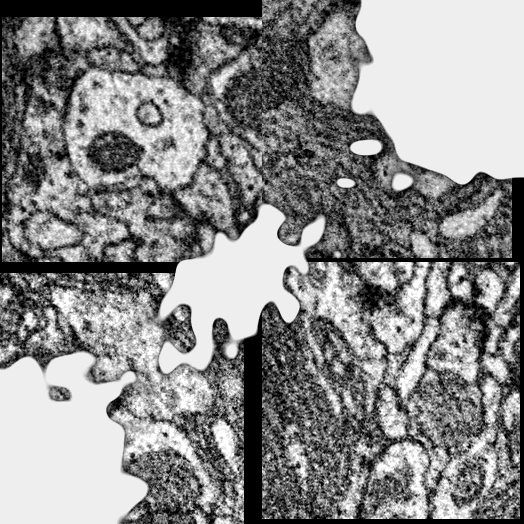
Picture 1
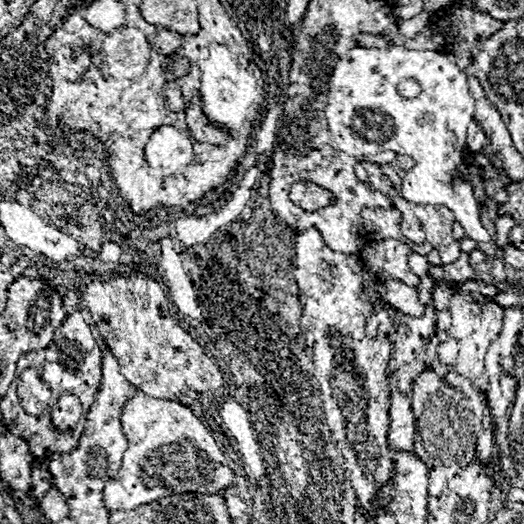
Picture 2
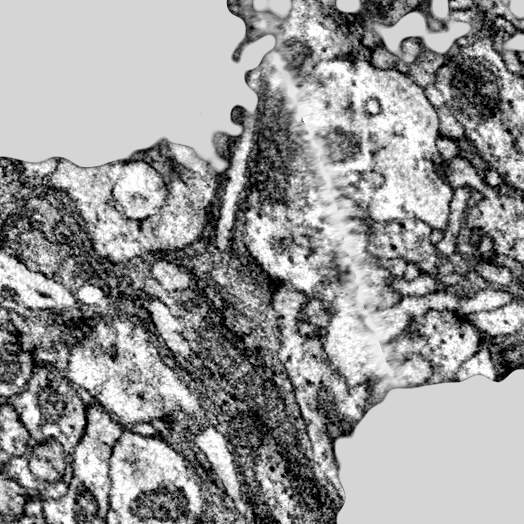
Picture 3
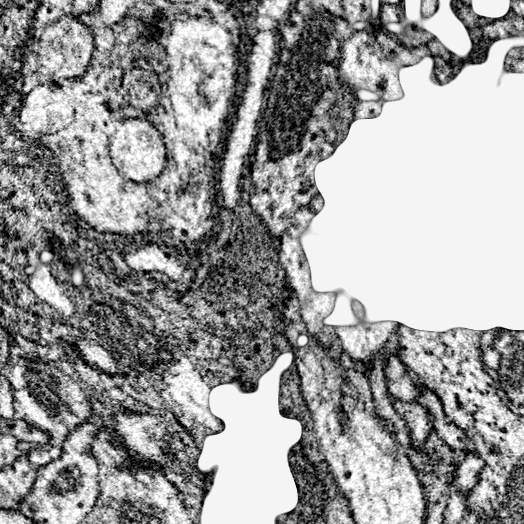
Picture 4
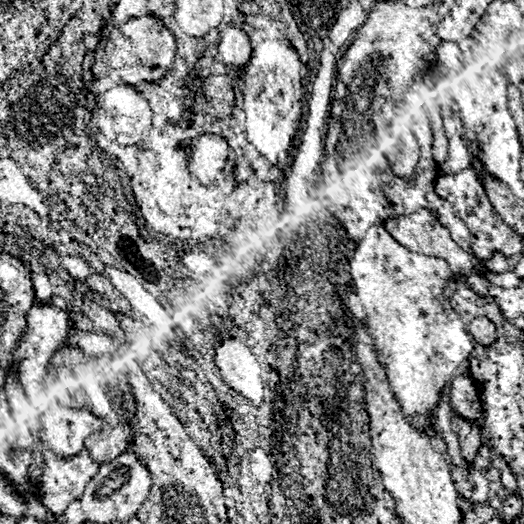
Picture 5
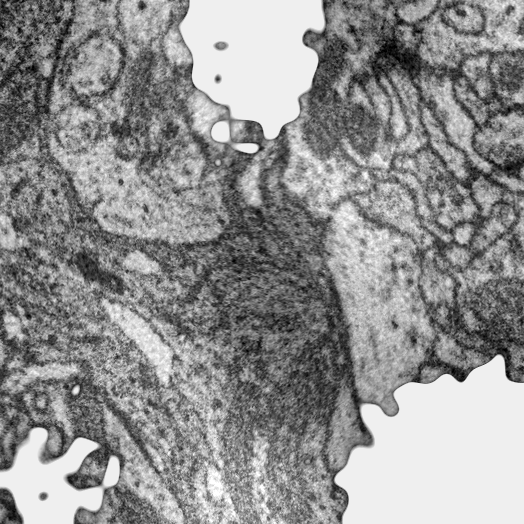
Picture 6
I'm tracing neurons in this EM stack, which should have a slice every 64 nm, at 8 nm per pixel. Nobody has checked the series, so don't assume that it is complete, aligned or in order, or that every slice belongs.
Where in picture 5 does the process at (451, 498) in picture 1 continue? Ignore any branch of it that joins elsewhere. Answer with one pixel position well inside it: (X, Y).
(510, 508)

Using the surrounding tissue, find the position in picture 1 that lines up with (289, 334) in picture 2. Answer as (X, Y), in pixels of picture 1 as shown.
(287, 331)

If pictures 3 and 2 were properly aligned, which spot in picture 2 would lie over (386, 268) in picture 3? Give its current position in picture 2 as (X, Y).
(418, 248)

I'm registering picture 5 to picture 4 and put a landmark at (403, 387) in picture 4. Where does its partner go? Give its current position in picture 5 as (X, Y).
(460, 410)

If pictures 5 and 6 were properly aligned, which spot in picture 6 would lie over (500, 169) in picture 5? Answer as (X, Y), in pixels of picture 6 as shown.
(455, 142)

